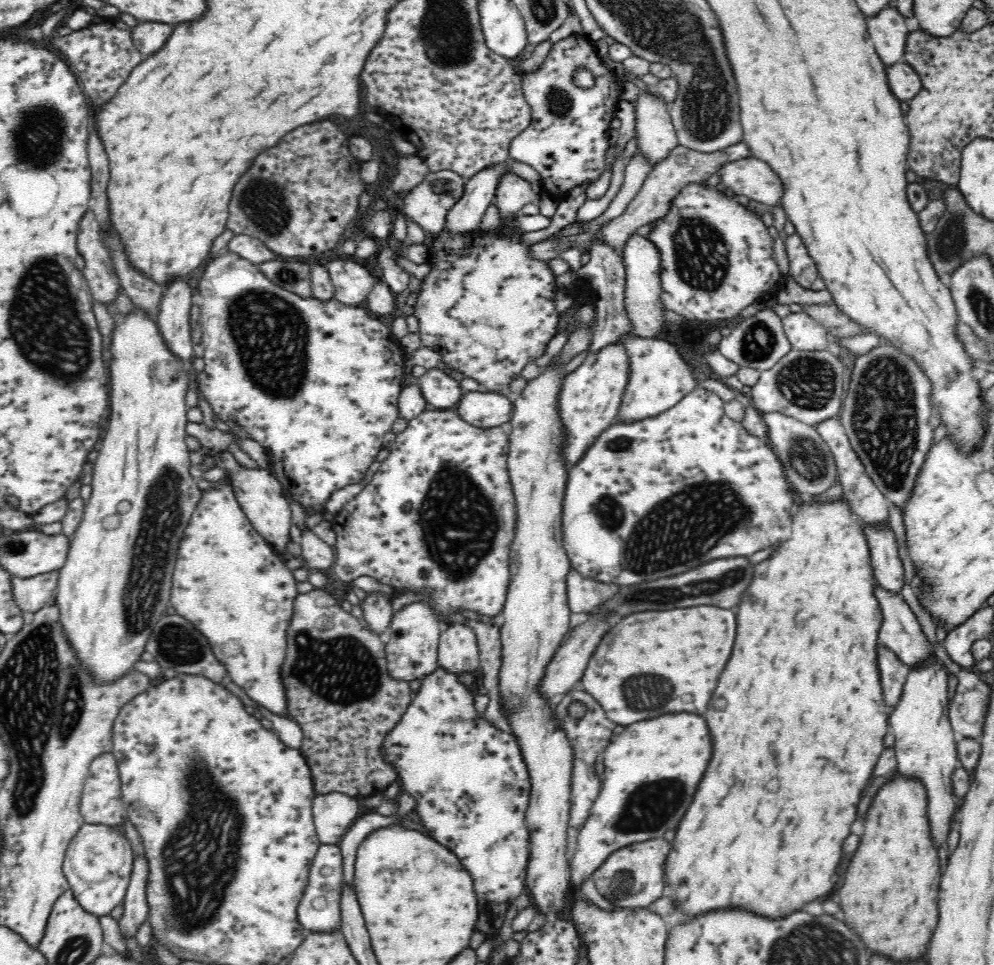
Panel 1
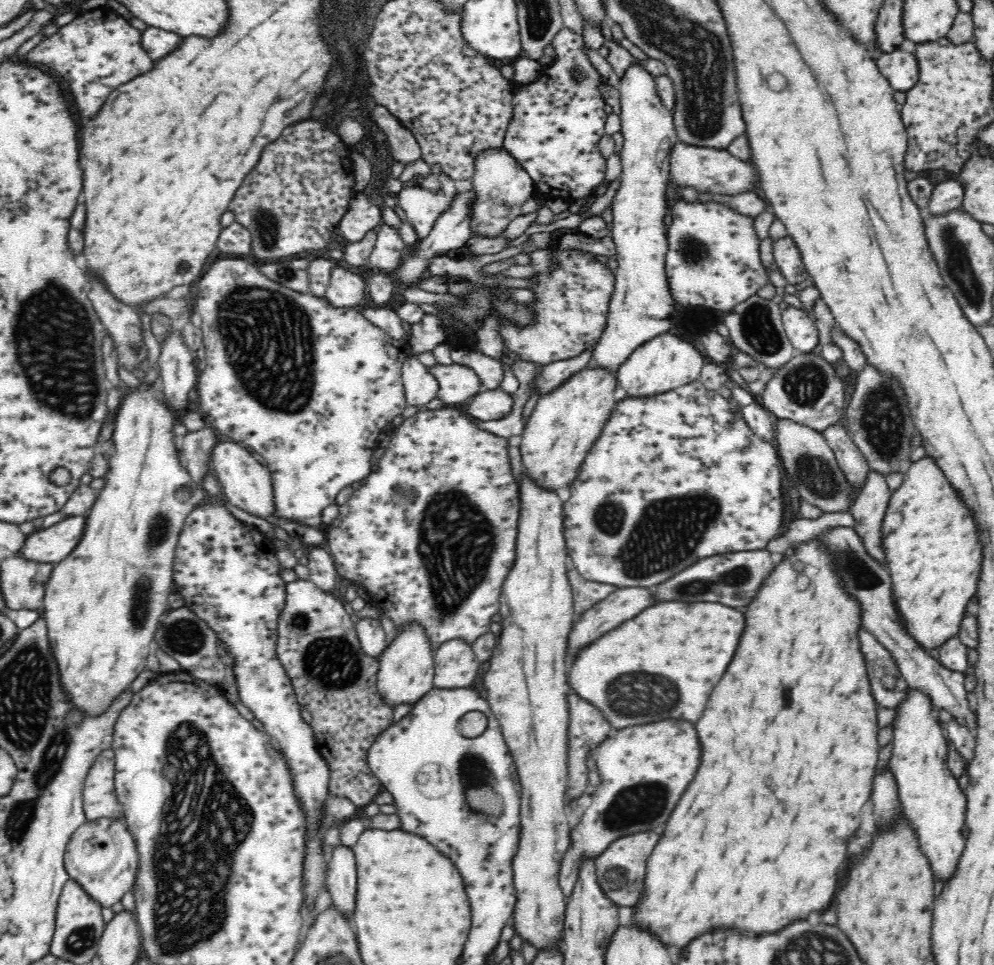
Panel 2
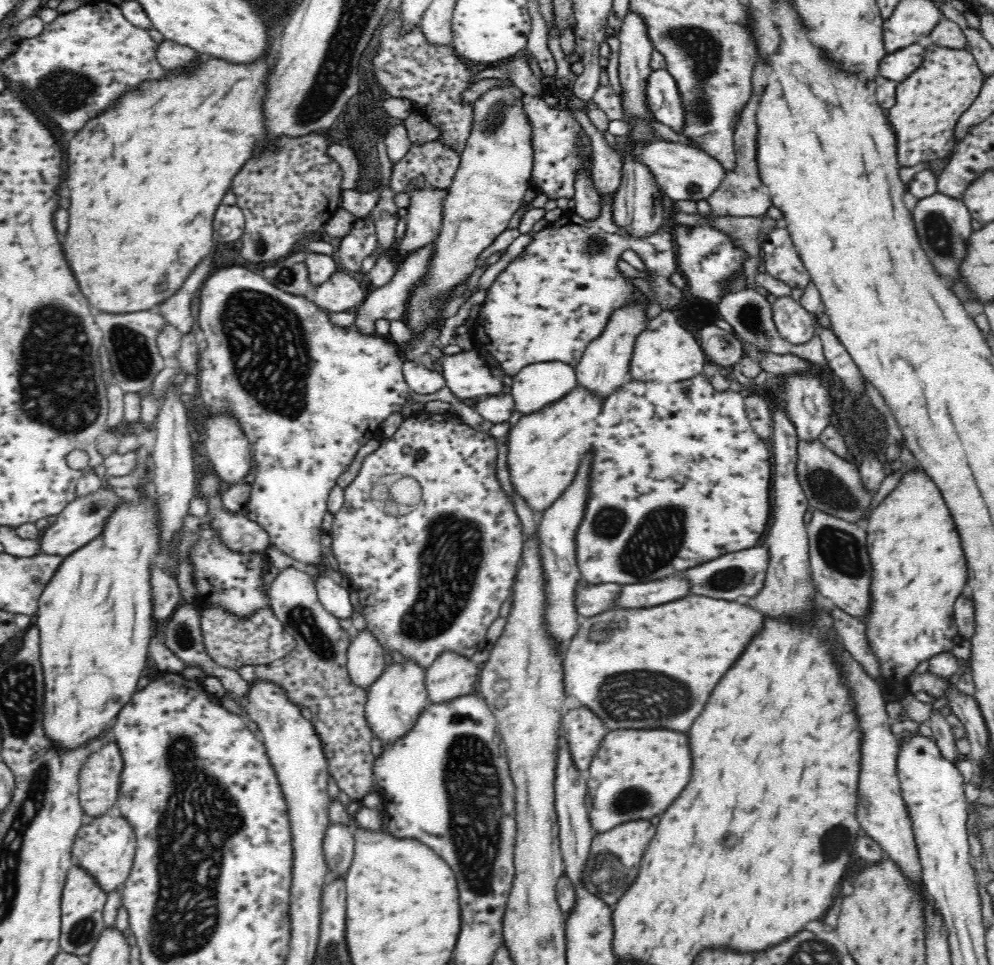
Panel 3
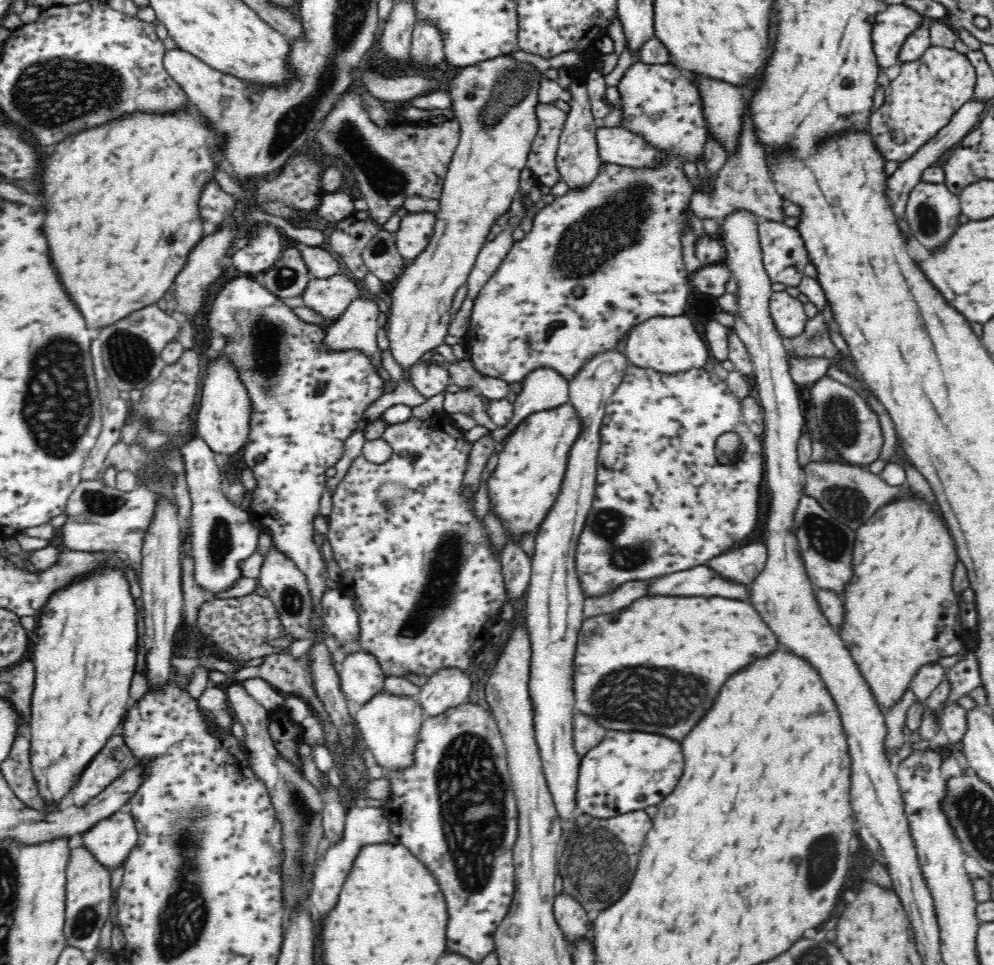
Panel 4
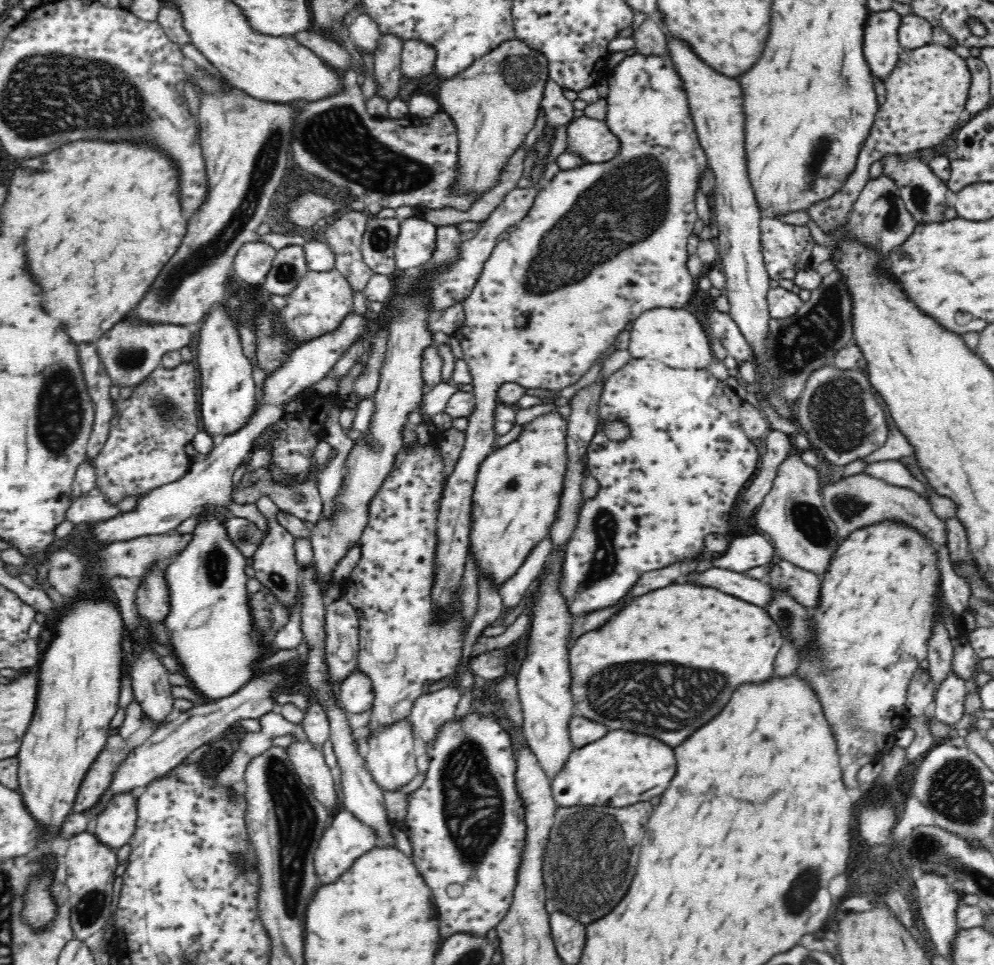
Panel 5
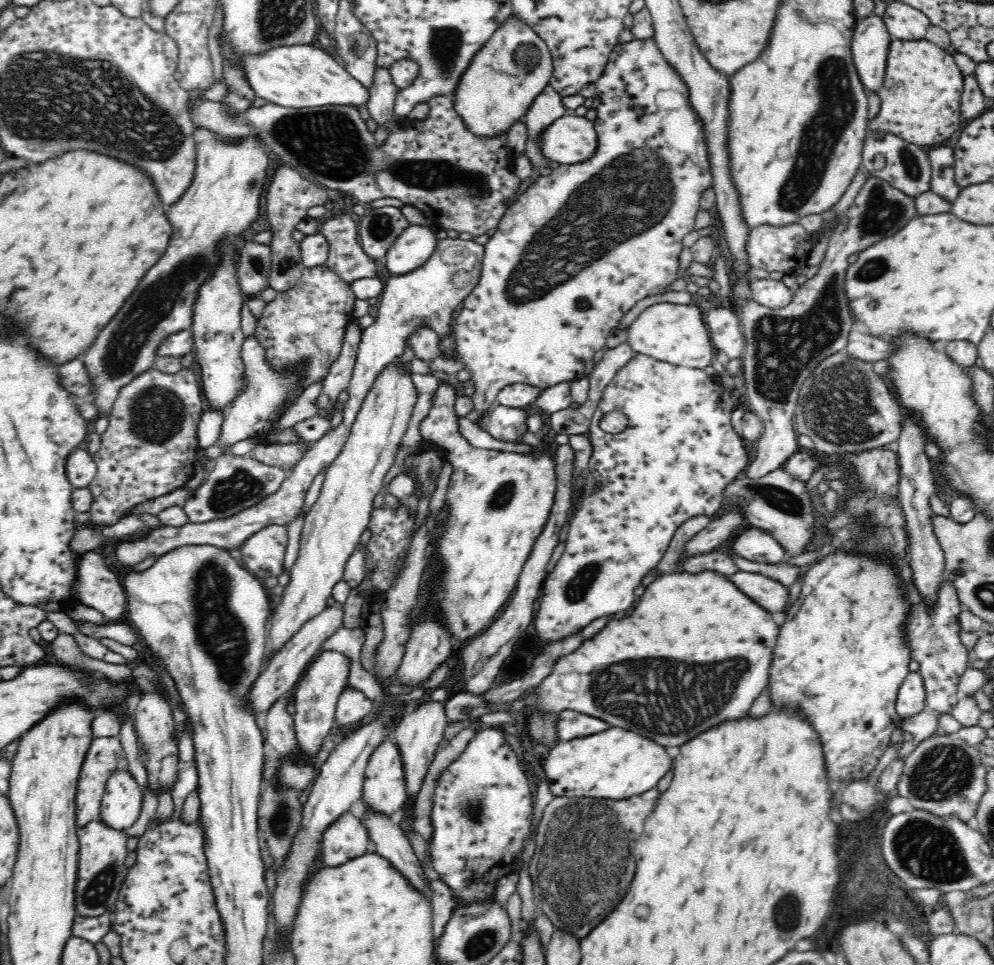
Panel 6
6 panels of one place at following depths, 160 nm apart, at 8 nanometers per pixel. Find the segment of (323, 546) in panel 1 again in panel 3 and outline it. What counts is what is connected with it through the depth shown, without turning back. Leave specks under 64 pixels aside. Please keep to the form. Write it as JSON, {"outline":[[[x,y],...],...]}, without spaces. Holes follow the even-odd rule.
{"outline":[[[319,570],[317,575],[314,576],[314,584],[317,588],[319,601],[330,614],[340,619],[352,616],[354,609],[350,603],[348,590],[335,583],[330,572]]]}

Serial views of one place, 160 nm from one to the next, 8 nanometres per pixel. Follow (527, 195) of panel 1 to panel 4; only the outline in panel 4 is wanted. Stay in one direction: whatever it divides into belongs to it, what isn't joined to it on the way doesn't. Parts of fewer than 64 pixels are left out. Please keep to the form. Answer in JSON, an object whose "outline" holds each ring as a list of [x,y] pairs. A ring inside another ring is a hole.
{"outline":[[[508,54],[463,67],[462,71],[456,75],[451,82],[451,99],[453,102],[453,107],[451,109],[456,112],[455,118],[461,126],[459,143],[451,158],[451,163],[449,164],[449,169],[444,179],[441,197],[439,198],[440,212],[435,214],[433,235],[431,236],[430,242],[427,244],[427,248],[419,254],[413,264],[405,268],[403,274],[398,278],[398,282],[396,282],[396,286],[394,286],[392,290],[391,307],[389,308],[390,311],[388,313],[388,322],[386,325],[388,338],[390,340],[390,352],[392,352],[392,356],[394,356],[396,362],[402,366],[402,370],[404,370],[406,376],[408,376],[408,368],[410,368],[410,366],[422,361],[425,357],[434,353],[437,347],[445,343],[449,333],[449,326],[454,315],[451,307],[452,302],[454,302],[458,290],[463,285],[467,284],[470,271],[474,270],[474,264],[476,264],[476,260],[478,260],[478,254],[482,252],[482,248],[484,248],[484,245],[488,242],[486,237],[490,234],[490,229],[495,225],[499,216],[508,213],[508,210],[511,208],[511,202],[519,192],[521,172],[522,169],[527,167],[531,146],[539,129],[538,117],[536,116],[536,104],[539,102],[538,86],[540,86],[540,78],[542,78],[544,74],[545,71],[537,70],[530,64],[518,63],[518,61],[512,57],[512,54]]]}

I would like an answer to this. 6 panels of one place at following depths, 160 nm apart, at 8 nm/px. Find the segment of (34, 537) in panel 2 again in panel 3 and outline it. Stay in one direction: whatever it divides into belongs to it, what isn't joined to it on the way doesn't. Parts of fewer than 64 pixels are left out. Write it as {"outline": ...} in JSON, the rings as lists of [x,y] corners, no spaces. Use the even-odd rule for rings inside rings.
{"outline":[[[106,486],[91,495],[74,499],[58,515],[54,524],[42,531],[38,538],[41,554],[66,557],[78,548],[82,548],[88,541],[94,540],[99,533],[102,533],[104,518],[108,518],[108,514],[116,504],[120,504],[120,497]]]}

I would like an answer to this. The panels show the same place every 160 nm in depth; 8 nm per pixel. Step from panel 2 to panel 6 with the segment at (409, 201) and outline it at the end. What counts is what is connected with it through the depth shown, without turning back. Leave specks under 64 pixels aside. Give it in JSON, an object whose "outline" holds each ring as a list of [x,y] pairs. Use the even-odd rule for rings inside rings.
{"outline":[[[409,223],[386,256],[386,270],[392,275],[420,269],[436,252],[437,236],[431,226]]]}

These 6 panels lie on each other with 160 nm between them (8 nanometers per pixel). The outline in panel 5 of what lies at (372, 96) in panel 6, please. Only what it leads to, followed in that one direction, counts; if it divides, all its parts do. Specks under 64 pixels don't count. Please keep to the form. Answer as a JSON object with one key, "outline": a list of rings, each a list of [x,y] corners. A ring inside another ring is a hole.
{"outline":[[[381,34],[374,55],[374,72],[377,94],[387,100],[398,99],[396,94],[402,86],[401,54],[404,40],[395,34]]]}

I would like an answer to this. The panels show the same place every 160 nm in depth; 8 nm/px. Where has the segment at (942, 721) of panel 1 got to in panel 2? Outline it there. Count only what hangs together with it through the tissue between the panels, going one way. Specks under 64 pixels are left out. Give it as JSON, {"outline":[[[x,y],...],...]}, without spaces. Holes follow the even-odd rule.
{"outline":[[[908,688],[906,698],[897,706],[896,714],[892,722],[894,740],[892,742],[892,759],[890,760],[889,772],[896,779],[899,800],[903,813],[917,832],[917,839],[921,851],[928,858],[934,877],[947,882],[953,876],[957,868],[960,854],[964,850],[964,820],[967,810],[967,799],[960,790],[958,779],[952,775],[948,767],[948,738],[942,730],[937,719],[936,706],[931,698],[917,688]]]}

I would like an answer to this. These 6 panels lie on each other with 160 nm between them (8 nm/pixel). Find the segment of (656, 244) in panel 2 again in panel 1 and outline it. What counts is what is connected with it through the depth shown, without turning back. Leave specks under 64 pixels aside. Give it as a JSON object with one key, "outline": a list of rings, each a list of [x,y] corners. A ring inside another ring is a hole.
{"outline":[[[641,92],[635,102],[637,146],[652,165],[670,154],[679,145],[669,109],[654,95]],[[636,234],[628,239],[625,246],[623,262],[627,272],[625,307],[628,317],[634,325],[630,333],[654,339],[654,335],[663,328],[663,311],[665,310],[662,299],[660,299],[660,253],[648,241],[648,237]]]}

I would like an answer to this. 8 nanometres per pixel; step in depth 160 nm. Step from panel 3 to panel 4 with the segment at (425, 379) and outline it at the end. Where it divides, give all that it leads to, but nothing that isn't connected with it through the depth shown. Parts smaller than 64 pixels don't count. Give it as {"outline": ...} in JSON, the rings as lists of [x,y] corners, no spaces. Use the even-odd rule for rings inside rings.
{"outline":[[[422,361],[408,368],[408,376],[416,390],[427,399],[445,393],[452,386],[445,365],[422,365]]]}

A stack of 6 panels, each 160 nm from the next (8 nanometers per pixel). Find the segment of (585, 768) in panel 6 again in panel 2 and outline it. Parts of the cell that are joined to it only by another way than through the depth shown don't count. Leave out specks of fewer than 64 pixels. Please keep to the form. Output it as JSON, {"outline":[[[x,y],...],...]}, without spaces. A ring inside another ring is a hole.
{"outline":[[[660,720],[656,724],[632,726],[616,732],[616,736],[611,735],[595,749],[595,754],[601,782],[591,794],[592,805],[585,811],[580,823],[571,830],[570,847],[564,854],[560,868],[560,886],[567,898],[572,894],[580,868],[586,860],[596,860],[597,856],[611,846],[612,841],[620,837],[654,831],[658,826],[668,822],[672,810],[676,808],[678,800],[682,798],[698,770],[700,740],[696,728],[688,720]]]}

